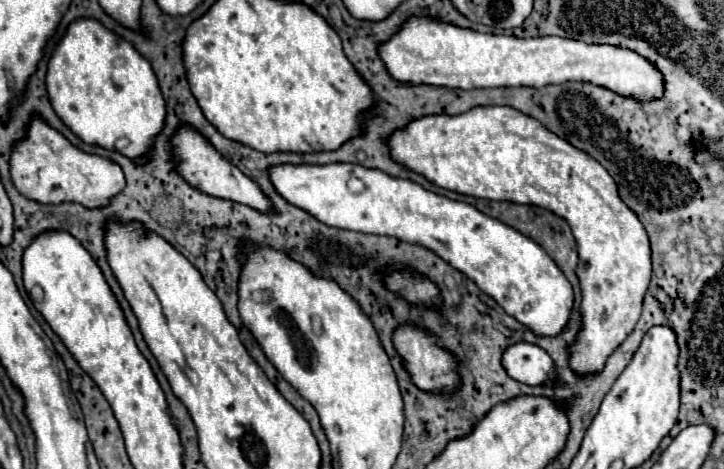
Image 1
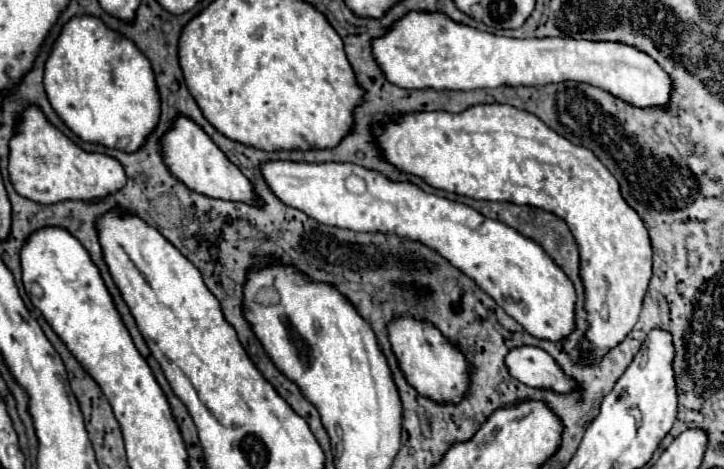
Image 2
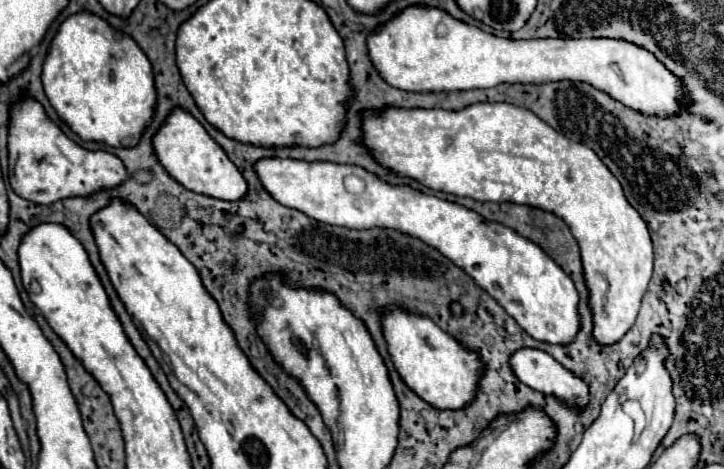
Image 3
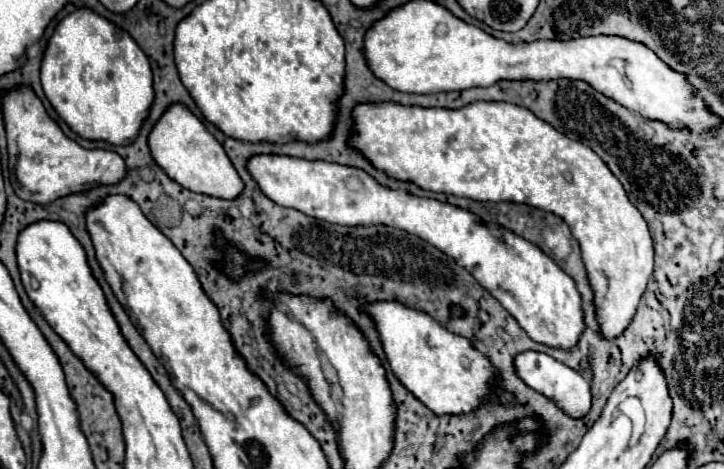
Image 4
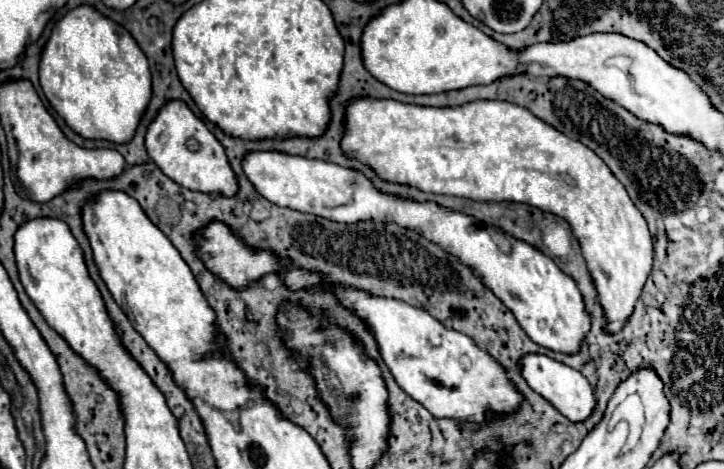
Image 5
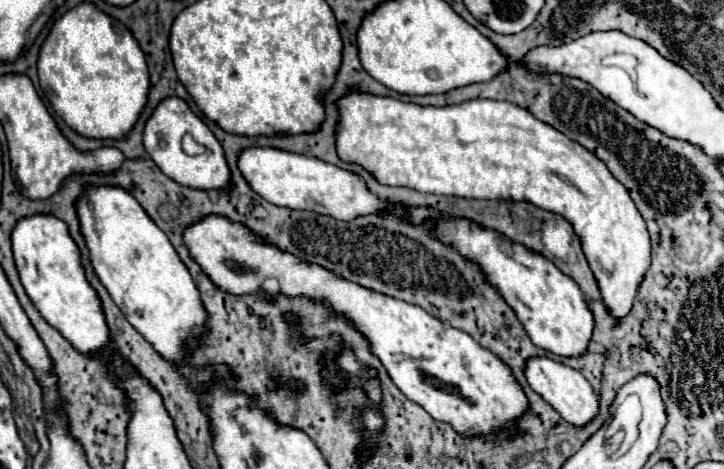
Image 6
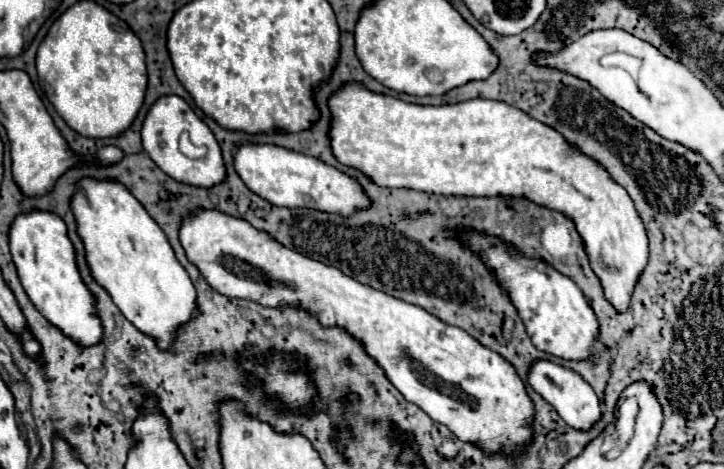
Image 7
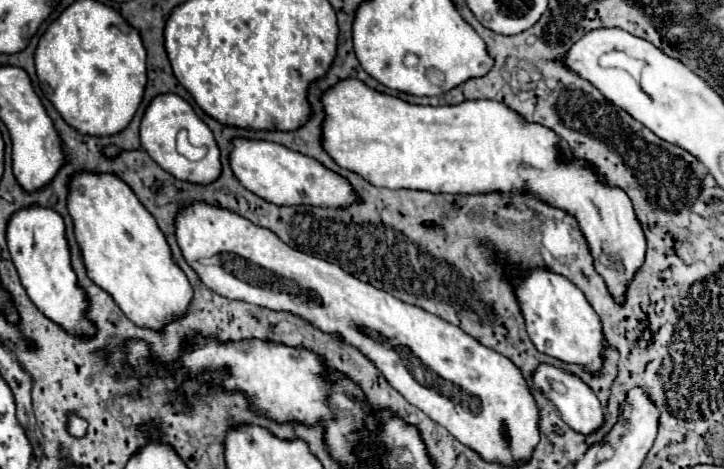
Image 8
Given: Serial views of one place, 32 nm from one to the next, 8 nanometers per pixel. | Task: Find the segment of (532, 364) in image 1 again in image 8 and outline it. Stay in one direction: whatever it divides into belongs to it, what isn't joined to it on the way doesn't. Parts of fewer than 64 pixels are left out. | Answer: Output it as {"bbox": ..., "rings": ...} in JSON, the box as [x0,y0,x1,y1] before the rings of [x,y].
{"bbox":[532,364,606,434],"rings":[[[542,364],[534,372],[534,376],[532,376],[532,384],[536,388],[540,388],[544,392],[544,396],[554,402],[554,406],[558,408],[562,420],[570,428],[574,428],[576,432],[580,432],[580,434],[592,434],[592,432],[596,432],[606,422],[606,416],[604,416],[604,410],[602,410],[598,398],[594,396],[594,392],[580,378],[576,378],[576,376],[572,376],[572,374],[568,374],[568,372],[560,370],[560,368]]]}

